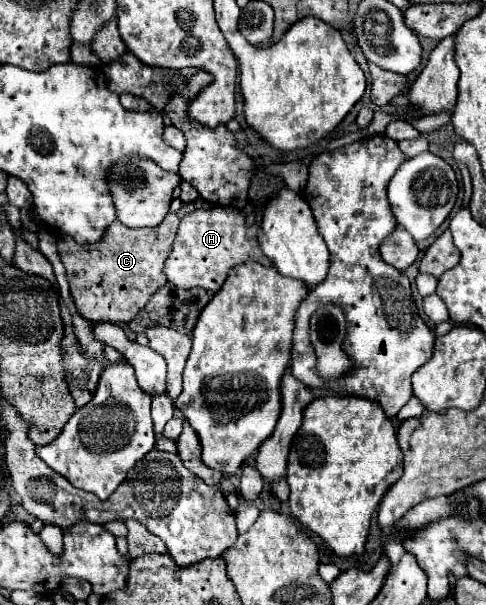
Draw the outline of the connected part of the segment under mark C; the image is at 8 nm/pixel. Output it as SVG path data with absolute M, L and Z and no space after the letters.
M168 212L156 228L128 228L116 220L96 244L78 244L66 234L60 234L58 254L66 266L78 312L92 322L130 322L152 294L166 284L162 268L172 250L178 224L180 218L174 212Z

